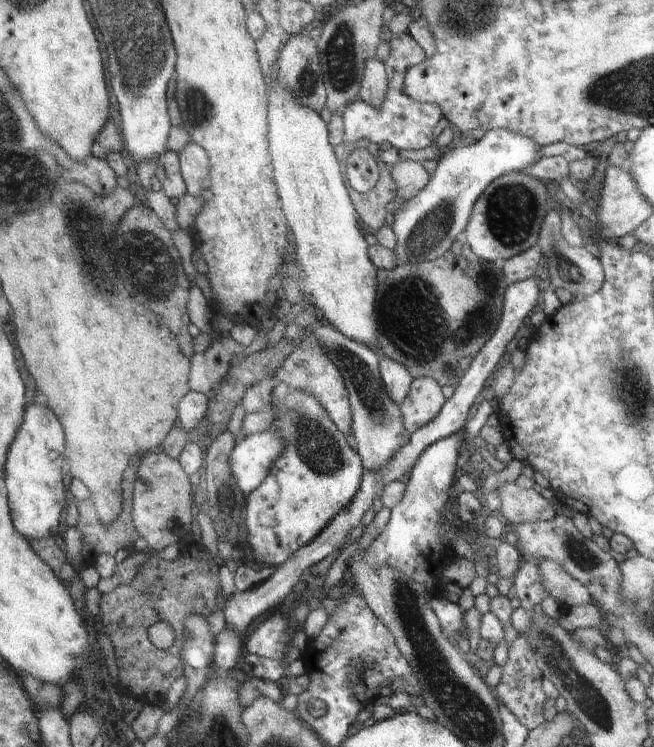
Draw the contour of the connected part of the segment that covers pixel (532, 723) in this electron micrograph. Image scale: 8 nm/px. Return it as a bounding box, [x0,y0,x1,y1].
[494,635,547,731]

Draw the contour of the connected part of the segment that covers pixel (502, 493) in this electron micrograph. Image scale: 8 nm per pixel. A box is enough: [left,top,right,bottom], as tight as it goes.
[495,482,555,525]

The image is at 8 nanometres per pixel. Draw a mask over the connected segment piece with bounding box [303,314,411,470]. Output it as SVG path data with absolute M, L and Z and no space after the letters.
M316 314L314 322L304 328L304 341L315 343L325 355L338 367L346 381L353 414L353 432L359 457L363 461L364 470L379 469L411 440L411 432L403 423L400 405L397 405L384 386L380 370L382 356L366 345L349 339L347 335L336 330L334 325L323 322Z

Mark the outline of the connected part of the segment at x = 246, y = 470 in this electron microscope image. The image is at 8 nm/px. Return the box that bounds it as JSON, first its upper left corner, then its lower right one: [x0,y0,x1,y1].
[228,428,283,496]

